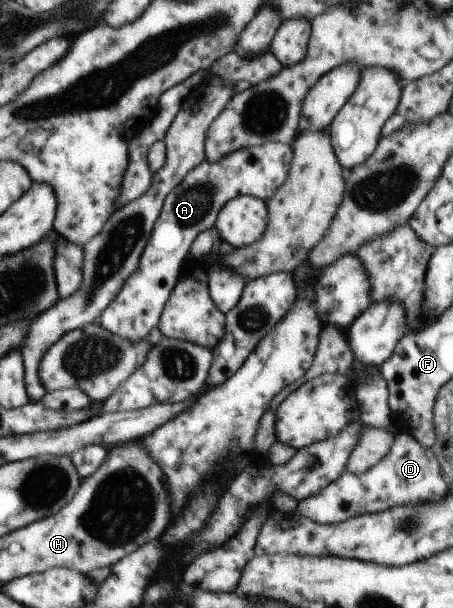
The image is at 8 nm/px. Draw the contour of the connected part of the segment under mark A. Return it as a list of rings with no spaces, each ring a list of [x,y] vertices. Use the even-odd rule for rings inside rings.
[[[268,142],[252,149],[238,149],[216,163],[204,160],[194,167],[164,200],[164,207],[138,261],[138,269],[124,281],[118,295],[100,313],[98,323],[130,343],[153,336],[196,236],[215,226],[218,213],[234,197],[249,195],[265,202],[274,197],[288,177],[292,153],[291,144]]]

